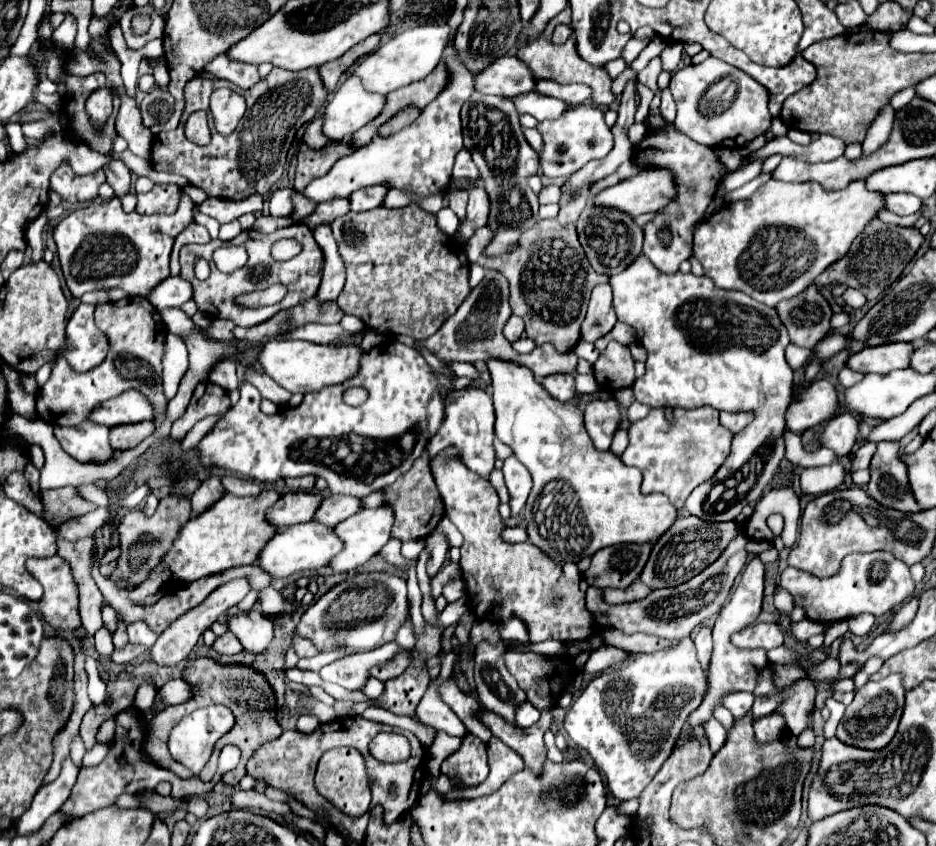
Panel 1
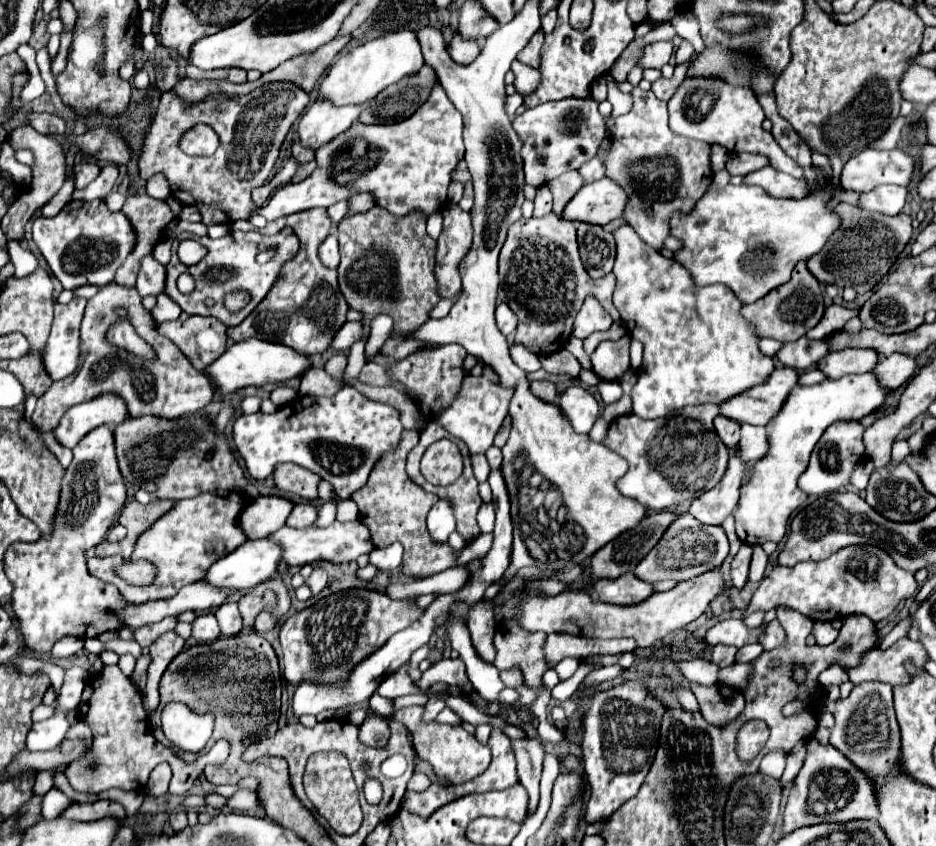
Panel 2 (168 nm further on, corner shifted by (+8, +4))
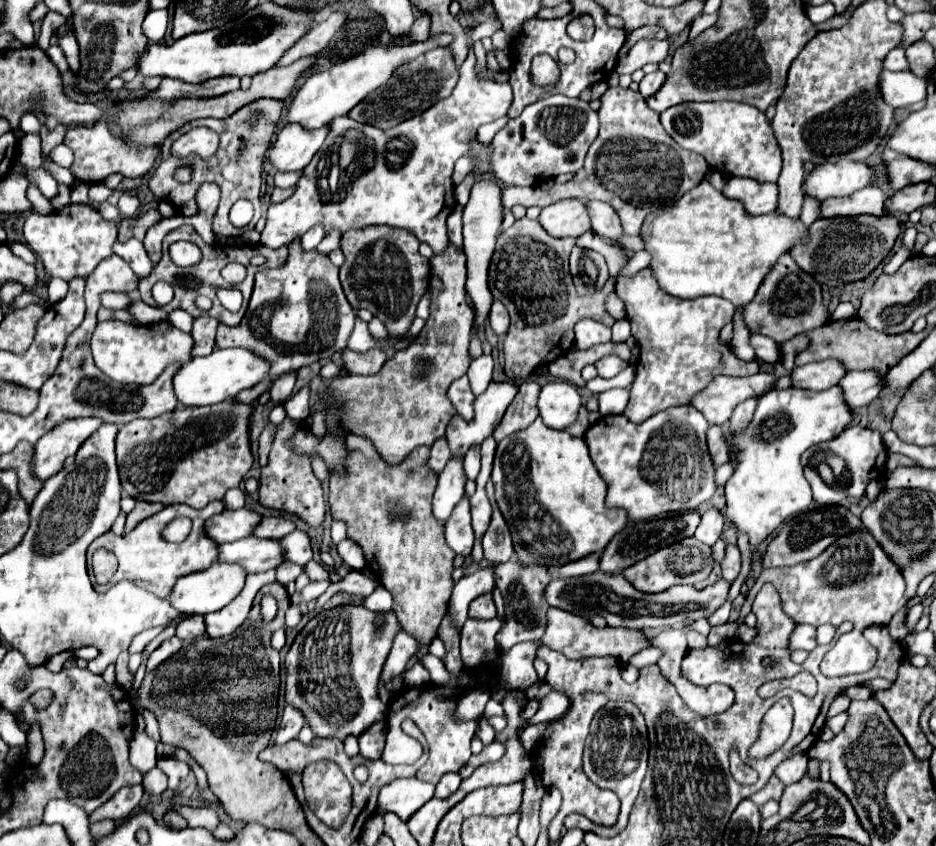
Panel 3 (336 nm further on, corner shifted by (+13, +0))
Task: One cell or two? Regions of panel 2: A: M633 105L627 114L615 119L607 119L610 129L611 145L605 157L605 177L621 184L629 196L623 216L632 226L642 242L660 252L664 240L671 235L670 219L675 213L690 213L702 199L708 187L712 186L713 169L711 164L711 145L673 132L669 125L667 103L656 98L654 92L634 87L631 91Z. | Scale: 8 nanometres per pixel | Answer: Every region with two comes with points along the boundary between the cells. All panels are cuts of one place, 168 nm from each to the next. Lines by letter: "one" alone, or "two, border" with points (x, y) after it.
A: one

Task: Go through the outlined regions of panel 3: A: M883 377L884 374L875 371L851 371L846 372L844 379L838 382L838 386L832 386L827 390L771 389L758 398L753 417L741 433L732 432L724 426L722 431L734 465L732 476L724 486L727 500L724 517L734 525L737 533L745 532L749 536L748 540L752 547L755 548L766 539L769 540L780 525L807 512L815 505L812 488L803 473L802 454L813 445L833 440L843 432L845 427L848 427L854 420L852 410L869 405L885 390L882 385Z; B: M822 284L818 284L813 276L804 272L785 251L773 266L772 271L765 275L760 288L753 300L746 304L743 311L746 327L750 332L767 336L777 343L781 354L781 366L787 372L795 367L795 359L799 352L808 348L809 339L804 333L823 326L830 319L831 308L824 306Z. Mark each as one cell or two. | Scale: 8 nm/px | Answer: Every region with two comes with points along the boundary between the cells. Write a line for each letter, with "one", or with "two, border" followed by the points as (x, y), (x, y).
A: two, border (837, 386), (841, 390), (843, 400), (852, 409)
B: two, border (803, 334), (794, 335), (777, 343)

